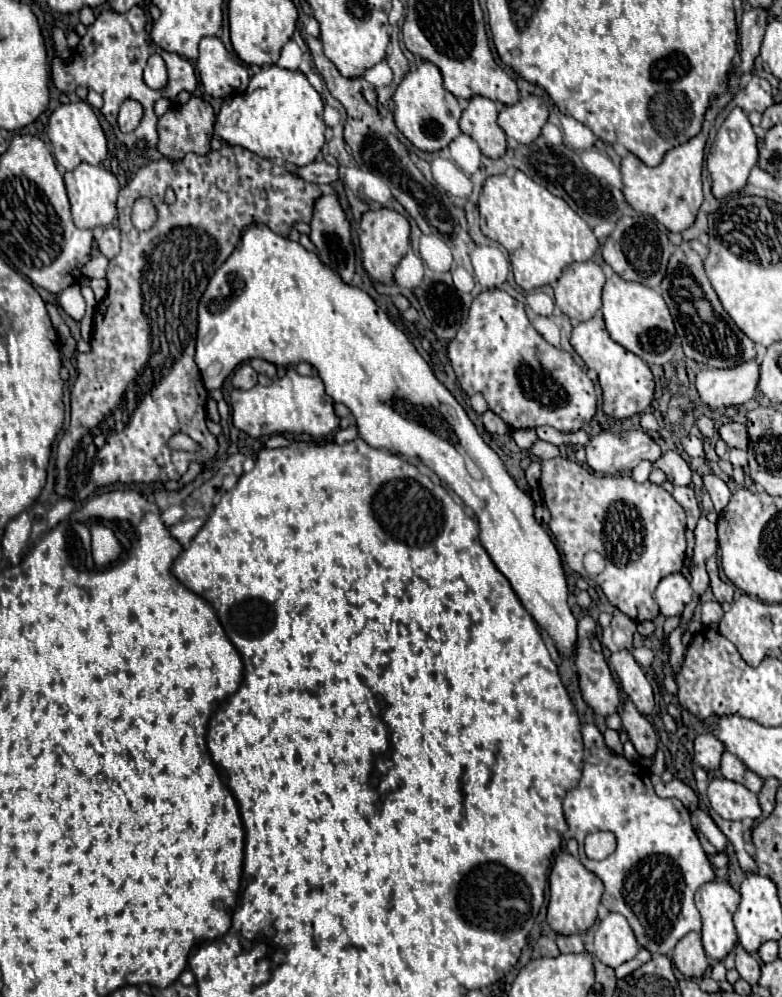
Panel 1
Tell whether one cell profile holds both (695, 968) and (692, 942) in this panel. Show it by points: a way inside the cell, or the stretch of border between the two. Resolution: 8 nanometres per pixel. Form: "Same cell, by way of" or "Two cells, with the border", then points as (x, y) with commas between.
Same cell, by way of (696, 967)

